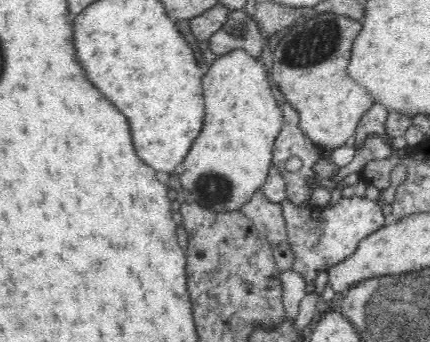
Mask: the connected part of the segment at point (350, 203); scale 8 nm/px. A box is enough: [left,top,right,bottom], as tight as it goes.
[281,196,389,284]

